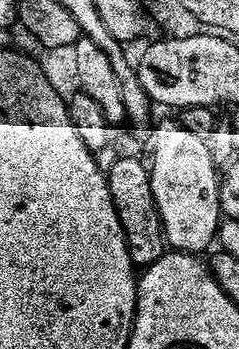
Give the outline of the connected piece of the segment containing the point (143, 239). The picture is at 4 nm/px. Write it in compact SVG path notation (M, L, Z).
M119 154L116 162L106 171L106 184L112 193L112 205L116 209L116 217L120 217L120 225L124 229L130 260L134 263L135 268L150 267L164 254L167 246L166 238L162 236L160 213L156 209L156 201L152 197L152 185L147 164L143 160L141 163L134 155Z

